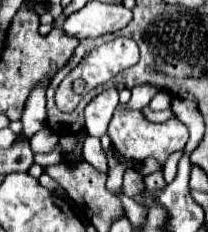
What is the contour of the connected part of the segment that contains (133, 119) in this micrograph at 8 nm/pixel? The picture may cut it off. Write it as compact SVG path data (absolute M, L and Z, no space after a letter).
M118 105L116 111L114 111L114 117L110 121L110 127L108 127L108 137L112 141L112 147L124 159L130 159L130 161L138 163L146 157L154 157L162 167L166 163L166 157L172 151L184 149L184 145L188 141L188 127L180 119L170 119L166 123L150 123L142 115L142 111L132 111L126 105Z

